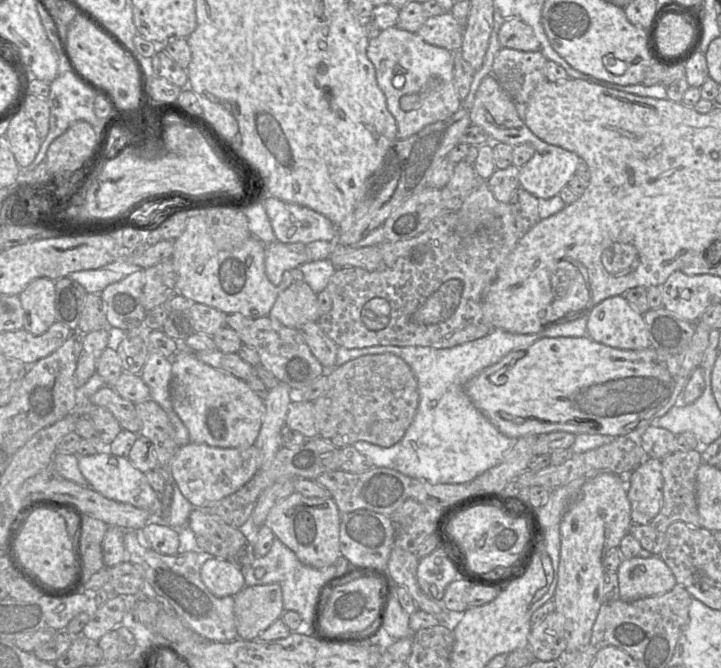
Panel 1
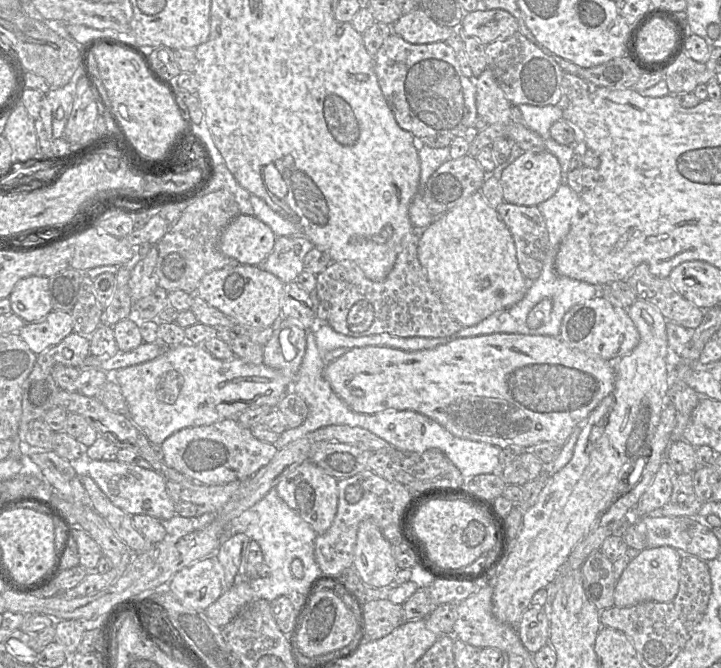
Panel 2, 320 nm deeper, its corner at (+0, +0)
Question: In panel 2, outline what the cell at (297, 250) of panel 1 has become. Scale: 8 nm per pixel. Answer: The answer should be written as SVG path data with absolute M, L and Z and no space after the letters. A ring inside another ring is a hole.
M239 213L220 237L220 251L240 264L259 265L272 252L276 234L255 215Z

